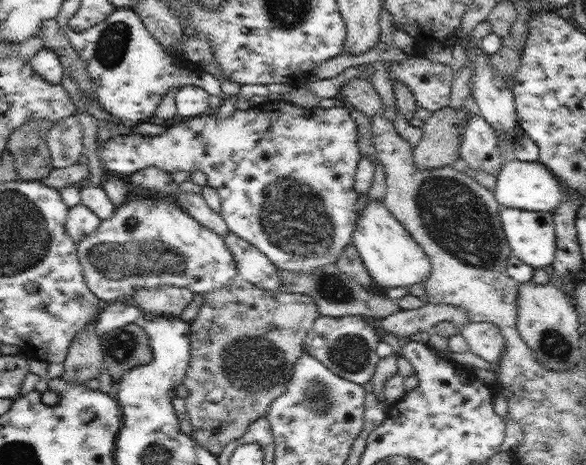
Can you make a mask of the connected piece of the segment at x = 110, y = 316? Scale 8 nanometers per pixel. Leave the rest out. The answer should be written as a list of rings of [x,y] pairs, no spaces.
[[[132,301],[103,305],[103,310],[96,318],[97,334],[102,336],[114,328],[125,326],[127,323],[139,323],[141,317],[143,317],[143,310]]]

